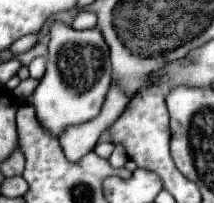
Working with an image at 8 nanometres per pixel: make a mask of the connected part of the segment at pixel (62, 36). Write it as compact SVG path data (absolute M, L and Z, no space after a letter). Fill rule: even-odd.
M50 21L50 55L48 67L40 85L30 97L40 123L52 133L60 135L68 125L84 123L100 113L112 81L110 51L98 27L76 31L62 21Z

